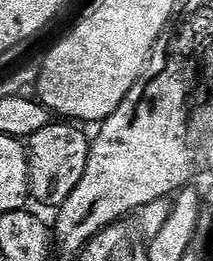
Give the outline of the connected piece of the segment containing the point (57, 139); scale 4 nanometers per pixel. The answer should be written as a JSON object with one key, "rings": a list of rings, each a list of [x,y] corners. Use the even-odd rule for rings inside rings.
{"rings":[[[56,120],[44,128],[34,132],[26,139],[28,151],[28,189],[31,197],[36,198],[44,206],[59,208],[63,202],[70,200],[70,194],[82,181],[86,173],[86,164],[92,147],[89,135],[84,135],[81,127],[69,124],[64,120]]]}

